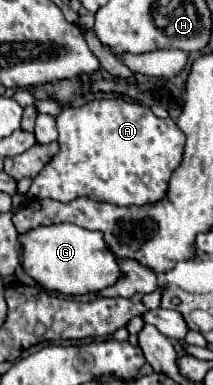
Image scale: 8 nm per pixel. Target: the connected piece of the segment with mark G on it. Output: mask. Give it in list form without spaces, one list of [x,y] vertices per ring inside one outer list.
[[[59,223],[35,227],[33,231],[25,231],[25,235],[19,233],[17,239],[23,247],[23,271],[49,291],[63,295],[85,295],[113,285],[121,275],[117,259],[105,247],[99,231],[89,231],[73,223]]]

